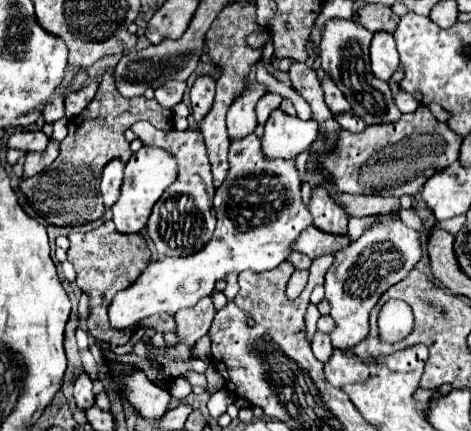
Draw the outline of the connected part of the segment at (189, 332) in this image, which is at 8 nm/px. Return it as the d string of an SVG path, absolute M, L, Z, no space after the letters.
M205 297L205 299L199 301L195 307L181 309L181 311L175 315L177 335L181 337L181 343L179 343L177 347L169 347L167 351L159 351L159 349L147 345L149 351L153 351L153 353L163 353L163 355L167 355L167 357L189 359L195 341L209 331L215 313L217 313L217 311L215 311L215 307L213 307L213 299L211 299L211 297Z

